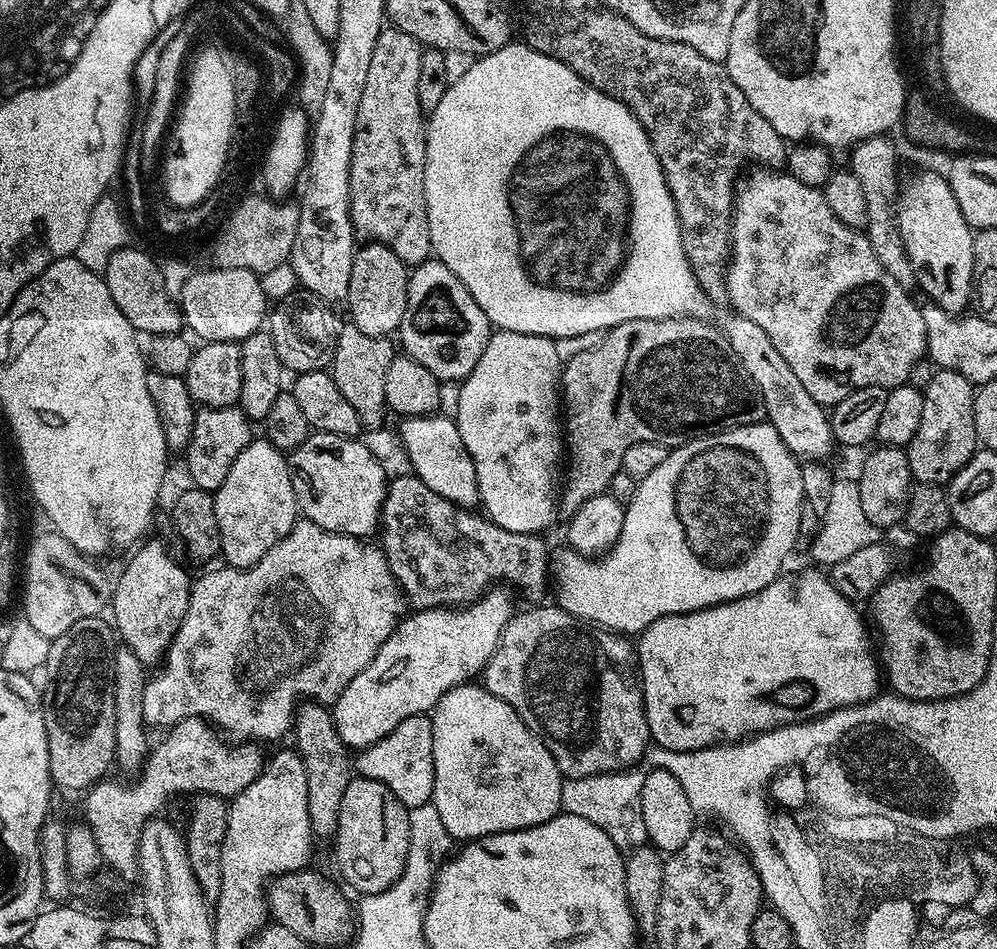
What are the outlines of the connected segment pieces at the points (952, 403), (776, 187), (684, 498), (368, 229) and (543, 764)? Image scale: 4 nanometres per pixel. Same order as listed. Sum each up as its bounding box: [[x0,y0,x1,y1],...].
[[906,368,978,486],[724,166,928,406],[550,422,806,634],[350,26,433,266],[430,682,565,842]]

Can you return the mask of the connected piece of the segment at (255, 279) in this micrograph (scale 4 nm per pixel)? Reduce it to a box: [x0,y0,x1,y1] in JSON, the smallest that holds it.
[178,267,270,342]

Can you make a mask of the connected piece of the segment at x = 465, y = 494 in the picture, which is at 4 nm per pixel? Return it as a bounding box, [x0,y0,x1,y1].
[399,414,480,509]

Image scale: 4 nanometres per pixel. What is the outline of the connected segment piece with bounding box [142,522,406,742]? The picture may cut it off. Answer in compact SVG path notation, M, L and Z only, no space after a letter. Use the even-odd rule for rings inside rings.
M311 522L297 523L296 527L290 530L290 534L286 534L286 538L279 540L257 564L251 564L249 568L223 567L217 572L206 573L200 581L197 579L192 585L192 597L198 598L198 602L208 602L208 652L168 652L164 655L162 663L153 671L157 672L153 676L151 673L147 677L147 684L142 694L142 714L145 725L164 724L163 726L171 726L188 718L199 716L200 719L208 721L209 724L219 729L221 733L229 732L232 738L240 742L276 740L279 736L286 735L287 732L289 735L296 718L296 711L293 710L292 703L298 700L319 702L325 706L331 705L342 694L342 690L346 690L350 681L366 666L370 666L374 654L378 654L378 650L382 650L382 642L386 642L386 638L390 638L390 634L399 626L406 615L404 591L401 590L399 582L394 578L381 547L377 546L373 551L369 551L368 545L361 548L359 542L354 544L349 538L347 542L343 542L331 539L330 536L321 536L321 528ZM304 592L316 592L316 596L320 596L320 600L316 600L316 604L312 604L312 608L308 608L308 612L304 612L304 608L300 608L300 604L288 604L286 601L280 600L280 596L304 596ZM276 628L281 628L288 635L287 643L291 647L297 648L299 652L304 652L304 656L272 656L272 650L278 647ZM263 648L268 650L268 660L260 660L260 656L256 656L257 650ZM237 680L243 680L242 690L237 689Z

